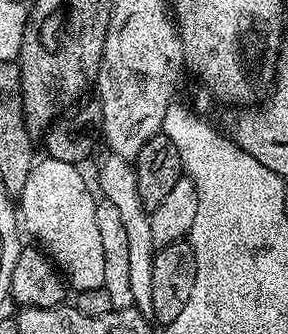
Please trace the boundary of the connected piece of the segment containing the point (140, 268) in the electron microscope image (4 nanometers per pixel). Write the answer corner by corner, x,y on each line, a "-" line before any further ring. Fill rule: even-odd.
104,155
103,165
99,168
99,188
102,199
113,202
121,213
121,223
125,226
125,234
129,245
129,283
133,289
133,307
143,317
154,317
153,310
153,258
156,246
153,233
149,231
149,209
141,202
141,194
137,194
137,178
134,167
120,156

